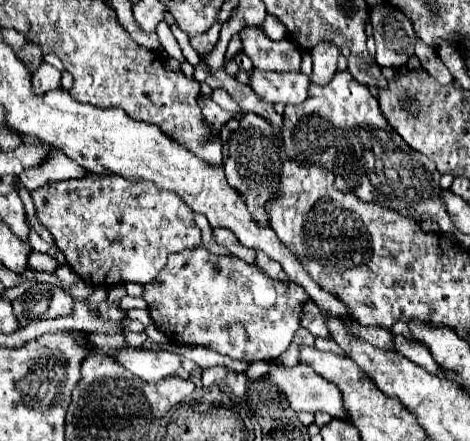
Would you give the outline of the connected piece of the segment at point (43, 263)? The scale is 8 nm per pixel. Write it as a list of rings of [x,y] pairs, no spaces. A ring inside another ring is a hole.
[[[33,252],[29,258],[29,266],[37,272],[55,272],[59,268],[59,262],[47,254],[41,252]]]

